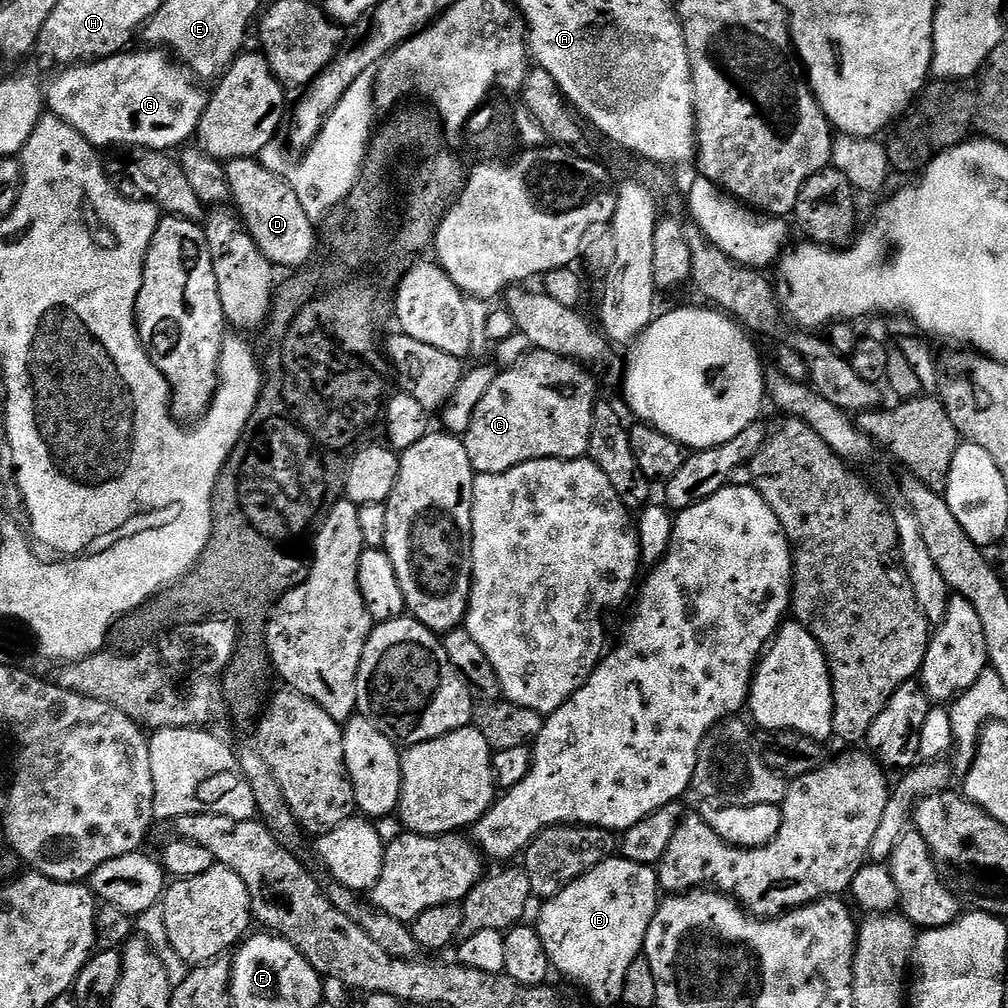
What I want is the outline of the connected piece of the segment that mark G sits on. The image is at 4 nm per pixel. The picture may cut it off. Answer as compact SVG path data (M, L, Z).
M125 50L117 55L107 56L104 60L80 62L60 70L60 73L46 84L47 111L53 116L62 118L66 126L74 126L74 130L85 136L97 150L112 150L117 146L127 146L147 148L150 152L168 152L173 150L172 148L179 149L187 145L195 137L202 122L209 93L203 92L199 88L201 85L167 51L132 51Z

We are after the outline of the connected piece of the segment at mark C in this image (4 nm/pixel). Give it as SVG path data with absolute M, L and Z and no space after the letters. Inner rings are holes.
M539 350L529 353L528 360L521 359L497 371L490 390L486 390L486 398L482 398L474 410L468 431L463 433L462 439L466 454L470 454L473 473L502 474L531 460L578 460L588 455L590 430L598 403L597 377L585 365L564 356Z

